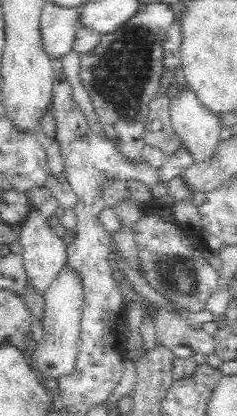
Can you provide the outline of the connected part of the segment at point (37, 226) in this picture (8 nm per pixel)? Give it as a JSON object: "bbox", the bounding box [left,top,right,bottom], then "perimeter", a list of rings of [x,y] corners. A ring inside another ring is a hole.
{"bbox":[19,211,67,294],"perimeter":[[[32,211],[22,221],[23,229],[21,230],[19,242],[24,249],[22,254],[23,263],[28,273],[30,284],[34,285],[39,294],[44,294],[48,290],[50,283],[55,280],[57,274],[65,267],[67,245],[62,240],[62,237],[58,237],[54,229],[46,223],[42,214]]]}

